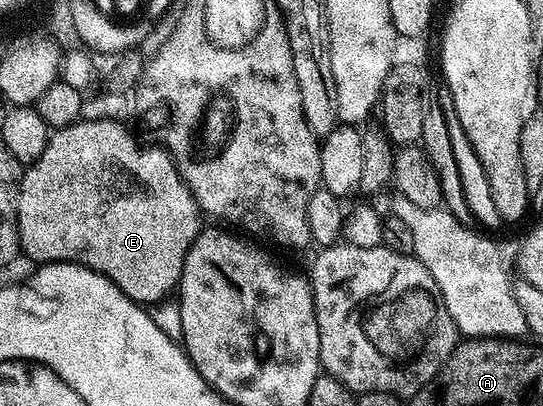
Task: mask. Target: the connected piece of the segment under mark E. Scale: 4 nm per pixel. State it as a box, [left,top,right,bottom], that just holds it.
[17,119,202,305]

